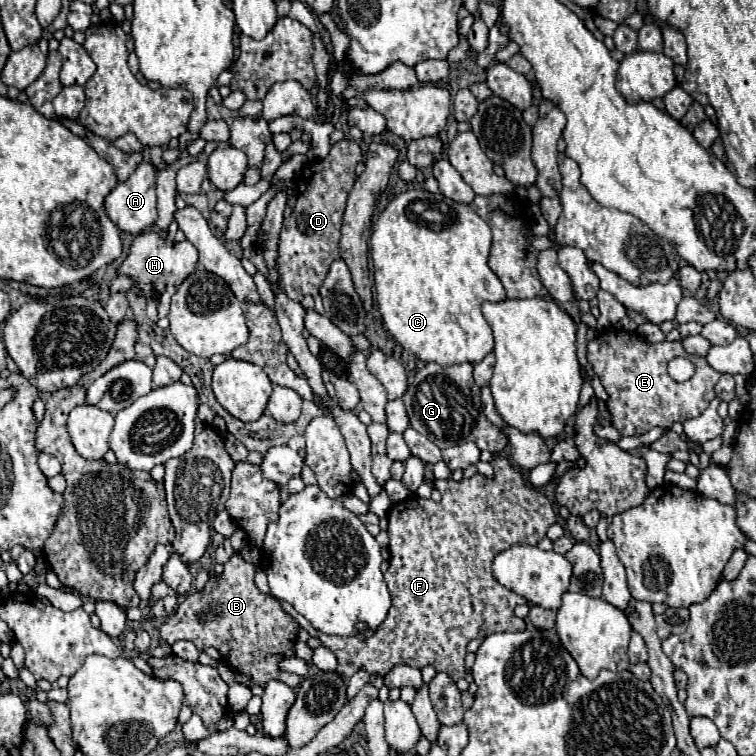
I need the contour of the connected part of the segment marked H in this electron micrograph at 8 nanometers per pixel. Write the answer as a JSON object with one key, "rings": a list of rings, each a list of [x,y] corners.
{"rings":[[[144,231],[134,239],[132,251],[130,251],[128,259],[122,263],[120,273],[128,275],[128,277],[134,277],[142,295],[150,297],[152,289],[162,293],[166,285],[182,283],[194,271],[196,261],[198,261],[198,249],[190,241],[182,241],[182,243],[172,245],[158,231]]]}

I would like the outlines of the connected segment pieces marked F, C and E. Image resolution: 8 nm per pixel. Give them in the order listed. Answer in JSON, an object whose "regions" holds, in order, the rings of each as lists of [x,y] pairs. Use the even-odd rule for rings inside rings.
{"regions":[[[[492,459],[494,479],[486,479],[484,475],[476,473],[470,479],[454,481],[444,479],[436,481],[442,501],[420,499],[416,495],[394,503],[388,515],[388,537],[390,537],[390,567],[384,573],[388,589],[392,593],[392,607],[384,623],[376,629],[373,636],[368,639],[360,637],[336,637],[316,633],[310,622],[296,613],[296,610],[287,602],[280,601],[286,613],[290,613],[300,627],[305,629],[312,637],[319,637],[322,644],[329,648],[338,657],[336,673],[348,681],[358,669],[366,669],[370,675],[386,675],[394,665],[406,663],[410,667],[426,667],[432,663],[436,671],[444,671],[454,681],[462,679],[466,645],[480,637],[488,637],[498,631],[524,631],[524,619],[514,615],[514,607],[520,603],[528,603],[524,597],[512,593],[510,589],[502,587],[494,581],[492,575],[492,561],[498,553],[510,549],[510,545],[536,545],[540,539],[546,537],[546,531],[552,523],[556,523],[556,513],[552,503],[532,485],[524,483],[522,473],[516,467],[510,467],[508,459]]],[[[426,189],[404,191],[390,201],[374,223],[370,237],[372,261],[374,261],[374,283],[378,311],[384,319],[386,329],[394,339],[410,353],[414,353],[424,363],[456,365],[456,363],[478,363],[494,347],[492,329],[480,313],[484,301],[504,301],[506,291],[498,275],[488,267],[488,253],[492,245],[492,231],[488,223],[472,211],[470,205],[450,201],[438,193],[428,193]],[[432,207],[432,227],[424,215]]],[[[604,331],[596,339],[588,341],[588,363],[610,393],[608,409],[612,425],[622,435],[642,435],[656,425],[670,429],[672,423],[684,423],[698,417],[710,405],[716,397],[714,385],[718,383],[720,373],[714,371],[704,357],[694,357],[694,377],[684,383],[674,381],[666,371],[670,359],[686,355],[682,341],[648,343],[640,335],[626,331]]]]}

